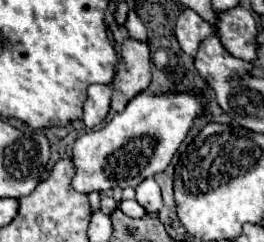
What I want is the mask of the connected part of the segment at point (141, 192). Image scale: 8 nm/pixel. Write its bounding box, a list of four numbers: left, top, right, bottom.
[136,177,162,213]

